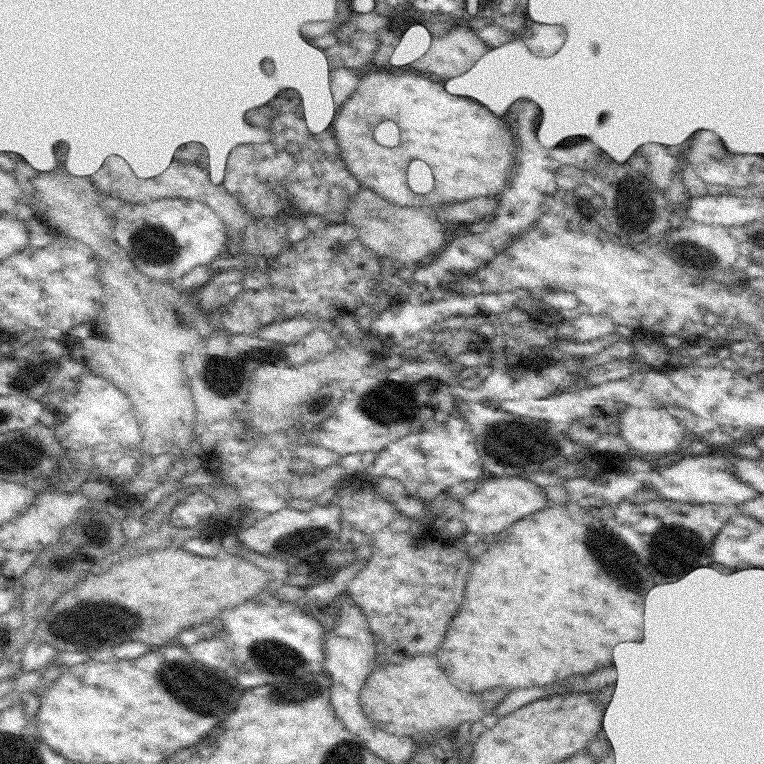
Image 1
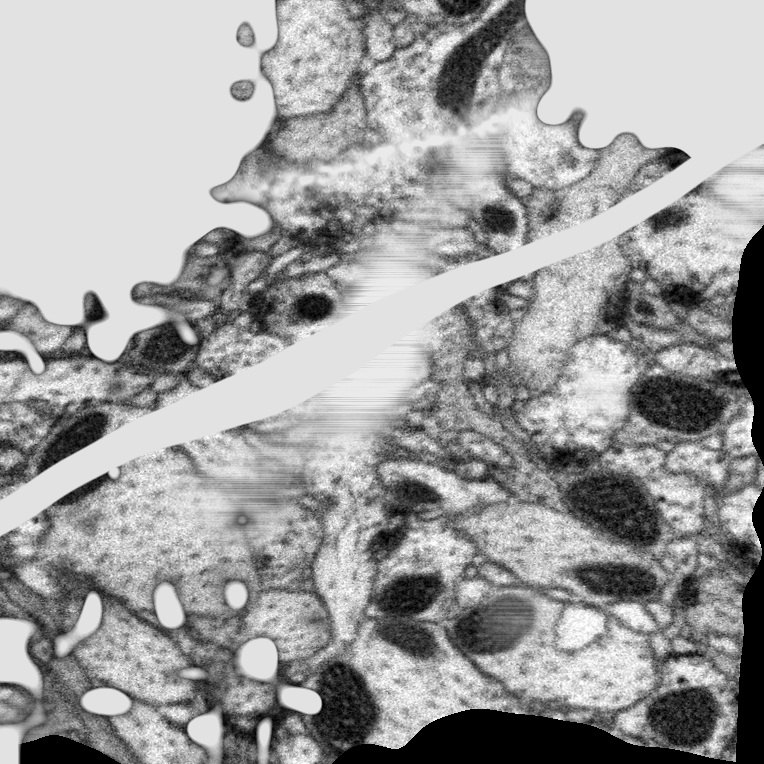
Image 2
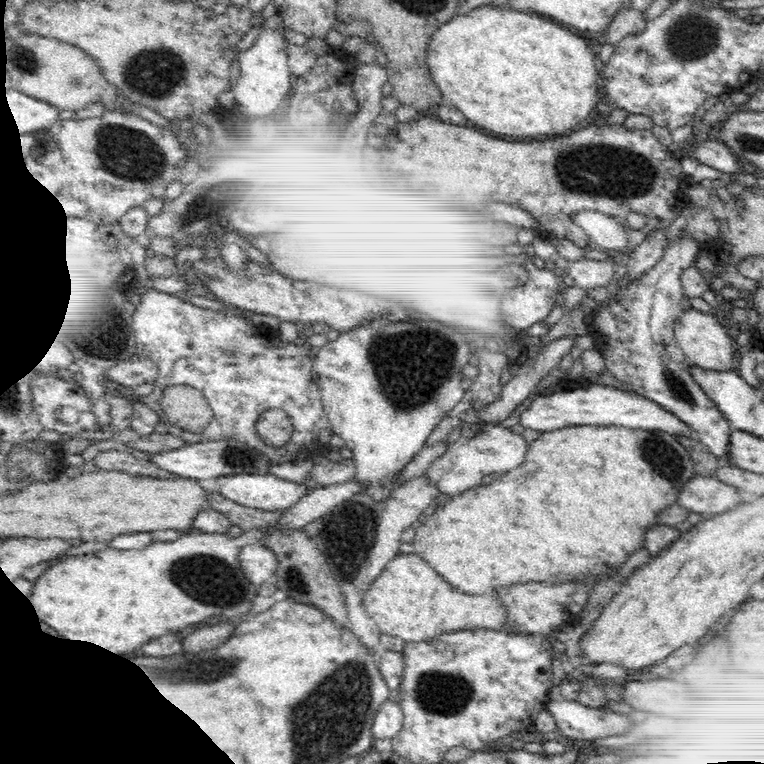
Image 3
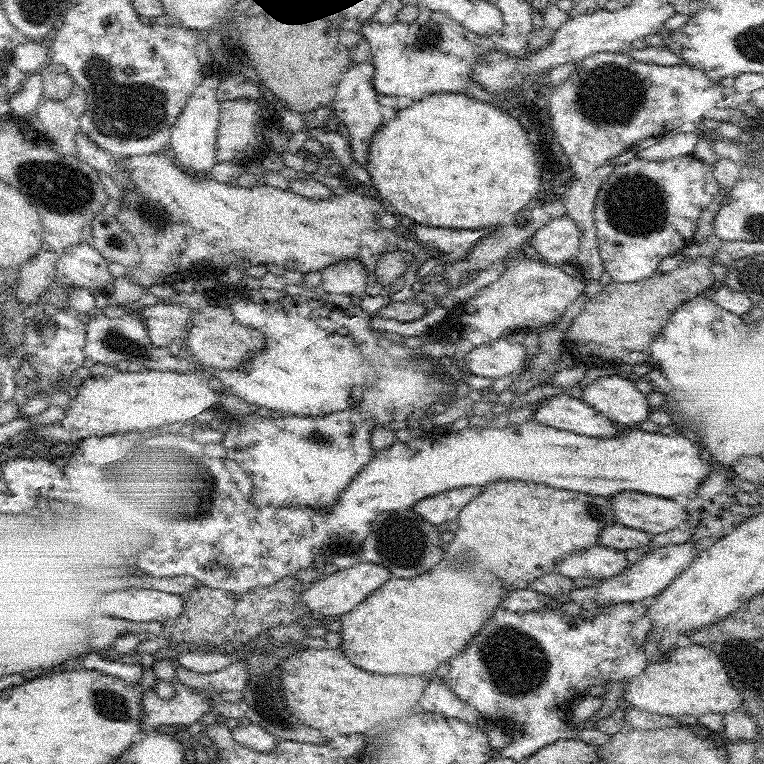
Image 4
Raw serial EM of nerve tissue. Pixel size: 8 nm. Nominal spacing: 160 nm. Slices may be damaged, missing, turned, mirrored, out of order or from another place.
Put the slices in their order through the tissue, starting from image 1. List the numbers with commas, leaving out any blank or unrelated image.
1, 2, 3, 4

